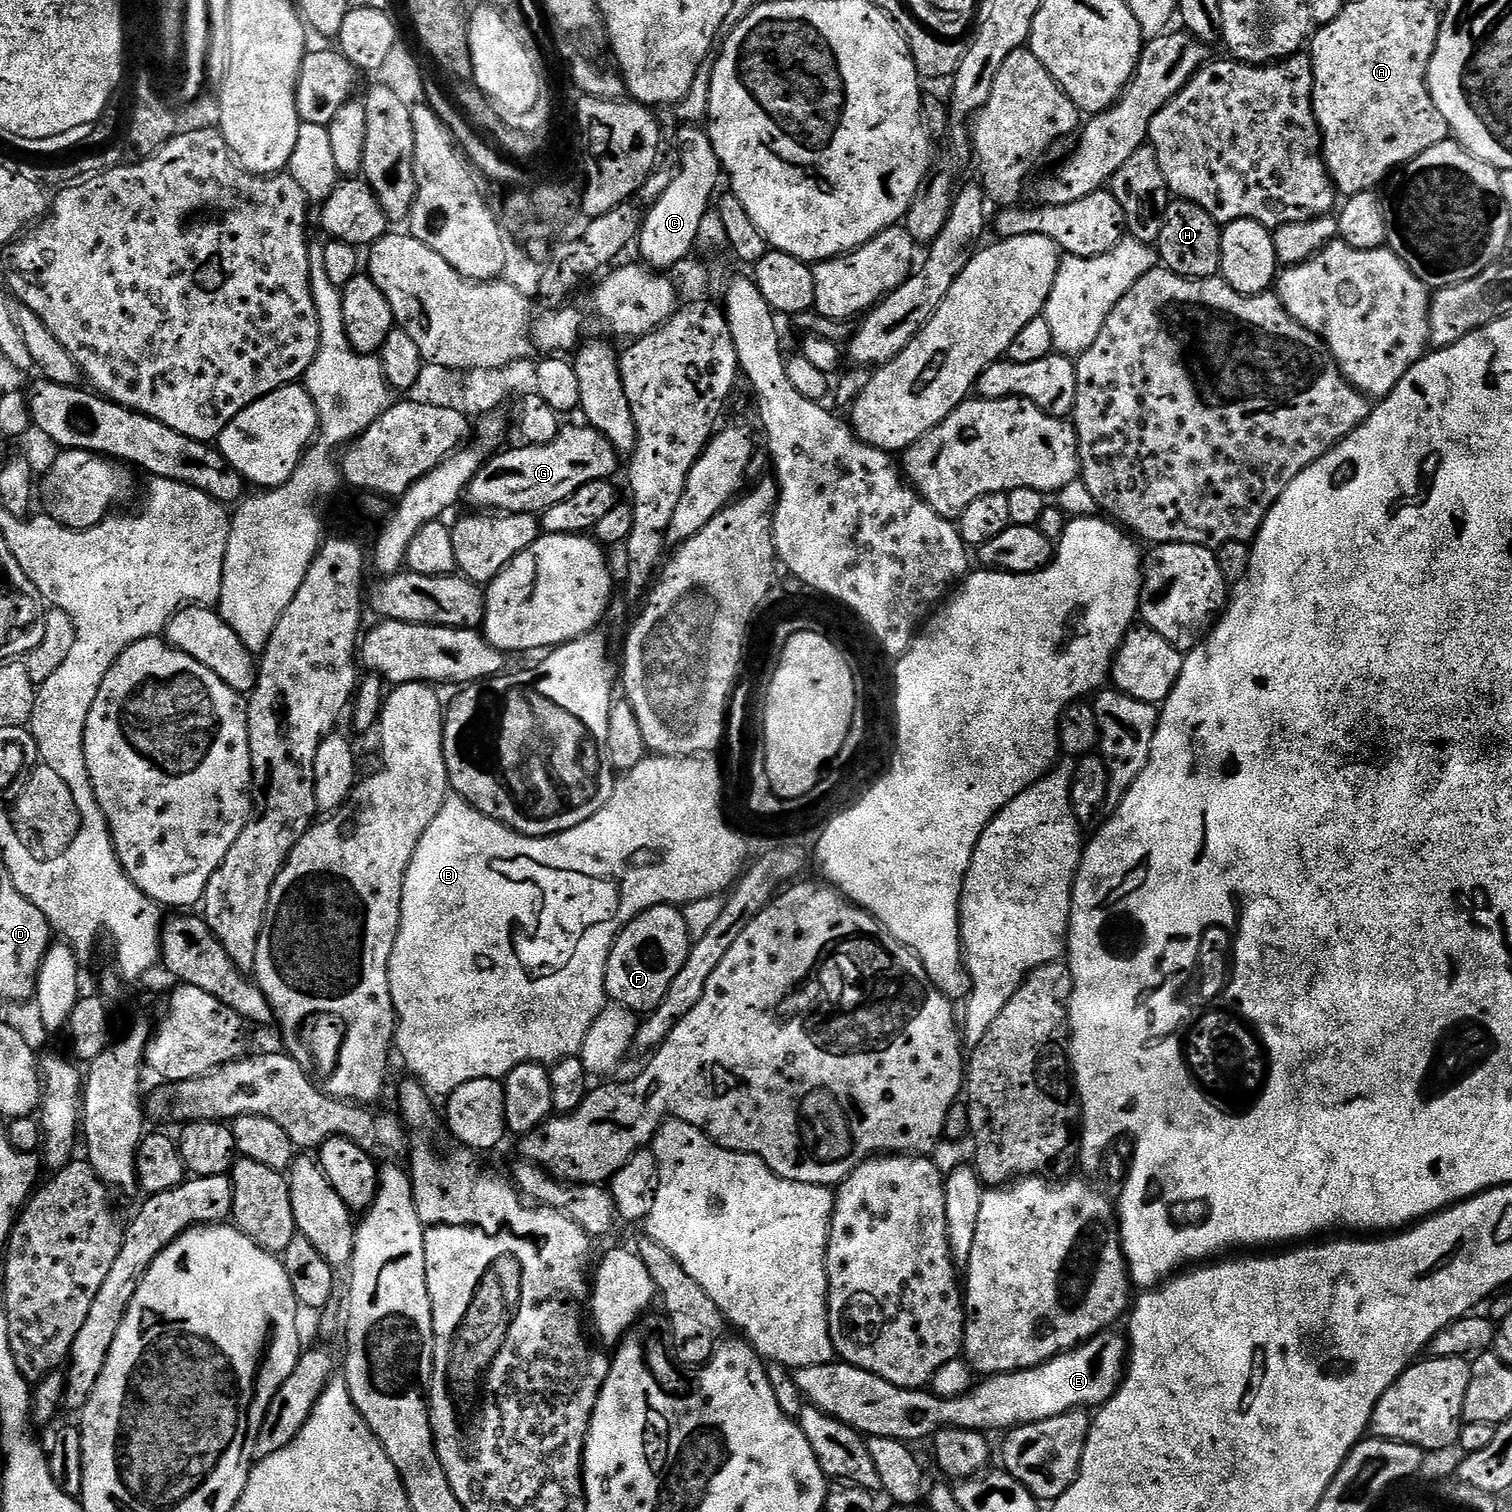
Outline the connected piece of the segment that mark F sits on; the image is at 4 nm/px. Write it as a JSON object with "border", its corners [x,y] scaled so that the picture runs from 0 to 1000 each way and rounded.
{"border":[[[436,598],[432,601],[427,601],[423,605],[419,606],[415,612],[405,621],[405,628],[401,638],[398,640],[398,653],[402,655],[405,665],[415,667],[421,671],[428,671],[437,665],[440,660],[440,655],[446,647],[448,647],[448,642],[455,633],[456,620],[454,615],[452,603],[444,598]]]}

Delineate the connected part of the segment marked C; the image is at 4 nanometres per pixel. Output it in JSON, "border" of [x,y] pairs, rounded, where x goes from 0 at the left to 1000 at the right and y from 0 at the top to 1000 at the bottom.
{"border":[[[450,81],[447,85],[446,95],[450,103],[450,108],[448,106],[446,118],[438,131],[435,131],[428,138],[422,154],[423,171],[432,179],[444,179],[447,175],[458,169],[457,167],[461,163],[464,144],[472,137],[476,119],[478,122],[476,105],[472,102],[472,94],[470,94],[468,84],[462,81]]]}

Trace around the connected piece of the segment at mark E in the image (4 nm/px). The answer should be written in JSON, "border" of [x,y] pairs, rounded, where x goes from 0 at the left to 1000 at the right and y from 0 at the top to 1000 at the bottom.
{"border":[[[731,880],[686,905],[649,912],[649,915],[647,913],[636,923],[618,923],[615,919],[595,918],[567,903],[558,901],[527,905],[525,912],[530,924],[534,928],[535,926],[539,933],[550,937],[572,950],[613,953],[624,944],[657,948],[661,944],[669,946],[700,935],[727,932],[728,929],[738,923],[746,893],[741,882],[740,884],[738,880]]]}

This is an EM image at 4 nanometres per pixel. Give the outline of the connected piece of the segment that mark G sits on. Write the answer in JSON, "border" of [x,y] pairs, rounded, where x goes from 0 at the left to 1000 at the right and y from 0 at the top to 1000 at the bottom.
{"border":[[[374,280],[366,292],[347,294],[337,299],[329,298],[321,304],[316,313],[313,313],[308,323],[308,331],[315,335],[313,337],[322,337],[325,340],[359,340],[364,335],[372,332],[372,329],[377,329],[382,321],[407,315],[409,300],[406,295],[403,295],[396,284],[384,280]]]}

